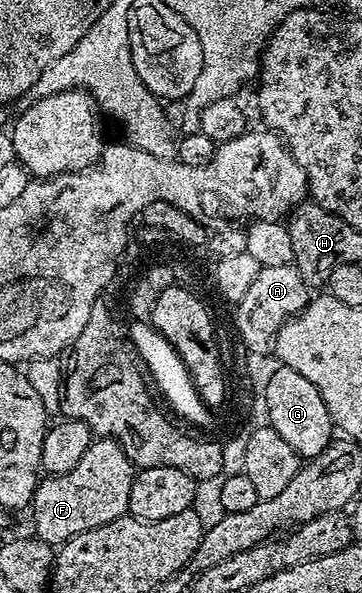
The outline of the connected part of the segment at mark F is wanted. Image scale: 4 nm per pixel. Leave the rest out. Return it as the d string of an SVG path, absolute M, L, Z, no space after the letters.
M111 438L92 441L85 456L69 472L44 477L36 485L29 507L35 521L34 537L58 548L73 536L89 532L89 528L101 528L101 524L109 524L127 514L129 488L133 488L136 471L132 459L131 462L127 459L119 444Z

